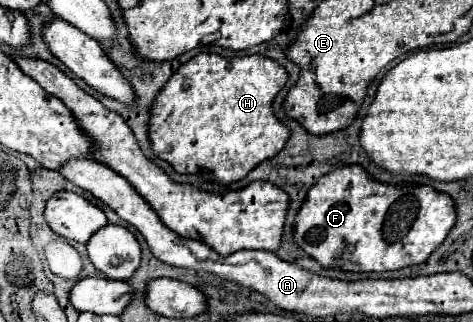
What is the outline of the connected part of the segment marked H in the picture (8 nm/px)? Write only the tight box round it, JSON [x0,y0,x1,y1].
[149,53,289,185]

